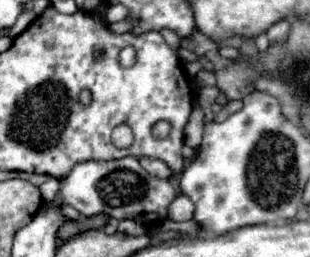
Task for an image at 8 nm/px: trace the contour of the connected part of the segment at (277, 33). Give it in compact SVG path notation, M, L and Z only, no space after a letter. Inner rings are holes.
M278 20L276 24L272 24L268 28L268 40L286 40L288 38L288 28L290 28L290 20Z

